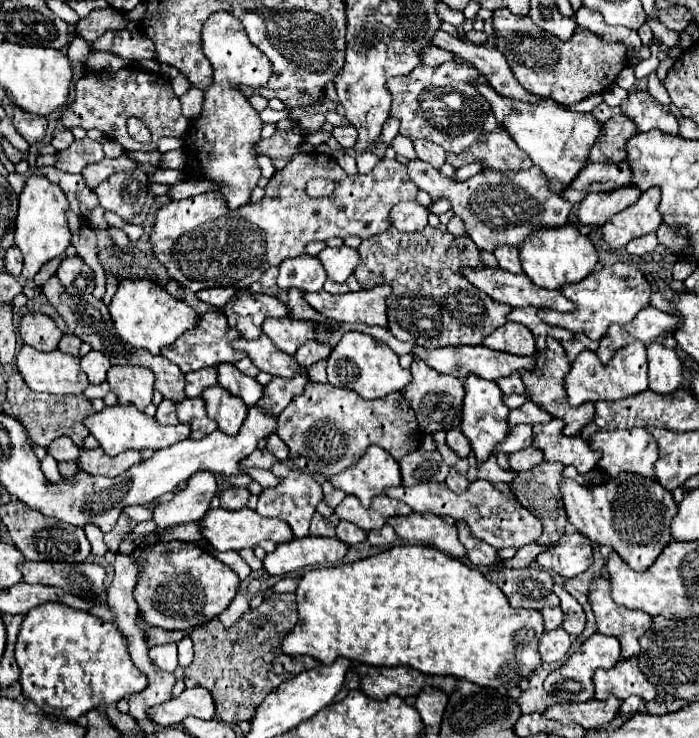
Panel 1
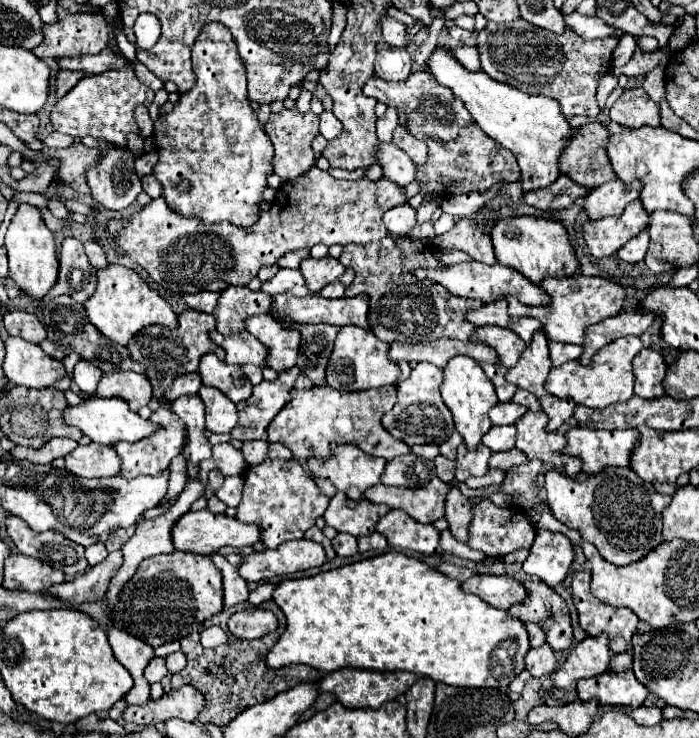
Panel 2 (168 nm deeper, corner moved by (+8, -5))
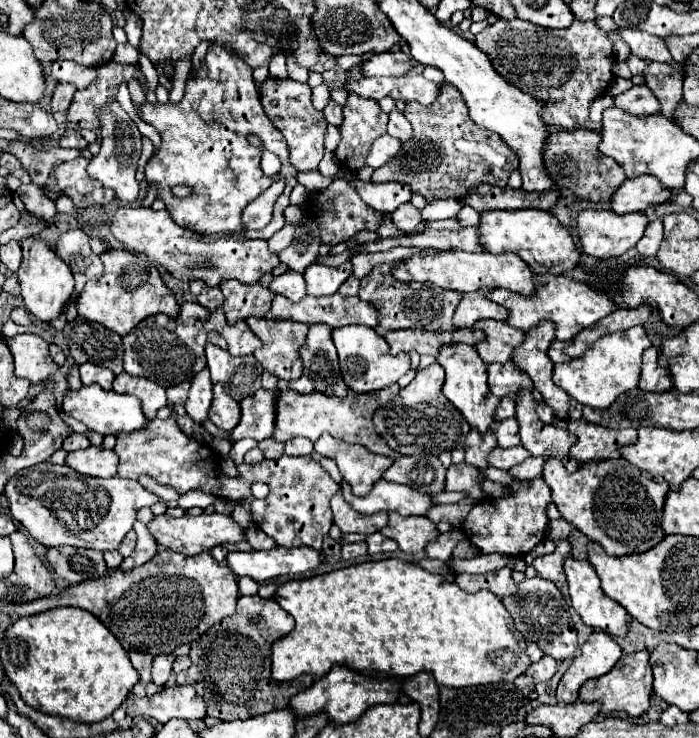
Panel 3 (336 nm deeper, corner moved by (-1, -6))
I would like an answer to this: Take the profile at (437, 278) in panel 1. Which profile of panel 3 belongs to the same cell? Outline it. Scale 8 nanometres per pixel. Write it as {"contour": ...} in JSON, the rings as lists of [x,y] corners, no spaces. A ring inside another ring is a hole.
{"contour":[[[382,263],[376,265],[362,281],[360,281],[360,291],[358,297],[372,303],[378,311],[378,335],[386,335],[388,331],[398,331],[398,329],[428,329],[428,331],[456,331],[456,325],[452,323],[454,309],[462,301],[460,293],[444,291],[444,289],[424,289],[420,283],[404,283],[398,281],[392,275],[392,267],[396,263]]]}

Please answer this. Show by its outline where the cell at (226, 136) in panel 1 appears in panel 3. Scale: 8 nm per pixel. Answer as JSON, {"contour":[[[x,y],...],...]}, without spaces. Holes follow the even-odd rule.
{"contour":[[[210,45],[196,77],[186,83],[184,99],[178,105],[144,103],[140,107],[140,117],[154,125],[162,137],[160,151],[146,165],[146,179],[158,185],[158,197],[166,203],[166,209],[178,225],[208,235],[244,231],[240,221],[244,207],[280,179],[286,181],[286,195],[278,197],[272,221],[264,229],[244,231],[244,235],[250,239],[270,239],[286,223],[282,211],[290,203],[288,197],[296,185],[296,171],[288,163],[288,145],[272,121],[268,121],[256,91],[252,69],[236,51],[224,45]],[[248,135],[258,135],[262,147],[250,145]],[[262,149],[280,157],[282,169],[276,177],[264,177],[260,169]],[[174,185],[190,185],[194,195],[184,199],[174,197],[170,195]]]}

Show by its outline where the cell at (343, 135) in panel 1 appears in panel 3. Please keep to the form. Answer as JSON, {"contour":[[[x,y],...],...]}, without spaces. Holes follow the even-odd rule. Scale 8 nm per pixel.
{"contour":[[[330,101],[322,113],[324,113],[326,121],[328,121],[330,125],[334,125],[334,127],[340,127],[342,121],[344,121],[344,117],[342,117],[342,107],[336,105],[334,101]]]}

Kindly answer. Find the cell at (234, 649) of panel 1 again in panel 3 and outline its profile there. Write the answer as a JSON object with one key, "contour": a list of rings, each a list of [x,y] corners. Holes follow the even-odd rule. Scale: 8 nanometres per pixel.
{"contour":[[[258,595],[238,599],[236,613],[216,623],[204,637],[190,643],[192,667],[176,675],[178,685],[192,685],[196,693],[208,705],[208,717],[220,721],[250,719],[270,709],[282,709],[302,689],[300,681],[274,681],[270,677],[270,647],[274,641],[288,635],[294,627],[294,619],[276,603],[264,601]],[[260,615],[262,621],[252,625],[250,617]]]}

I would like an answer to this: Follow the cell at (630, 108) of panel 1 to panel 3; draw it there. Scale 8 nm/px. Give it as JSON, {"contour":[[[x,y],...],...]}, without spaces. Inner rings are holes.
{"contour":[[[634,85],[630,91],[614,97],[614,105],[626,113],[632,113],[634,117],[660,113],[660,103],[656,101],[654,93],[644,85],[640,85],[640,87]]]}

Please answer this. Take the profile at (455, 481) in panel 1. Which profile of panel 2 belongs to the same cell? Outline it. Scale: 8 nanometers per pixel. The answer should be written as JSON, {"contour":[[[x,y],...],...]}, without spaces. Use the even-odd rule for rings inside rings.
{"contour":[[[455,482],[451,484],[451,492],[447,496],[447,522],[449,522],[449,530],[453,532],[453,536],[461,542],[467,542],[467,528],[469,528],[469,520],[471,520],[471,506],[467,502],[467,498],[457,490]]]}

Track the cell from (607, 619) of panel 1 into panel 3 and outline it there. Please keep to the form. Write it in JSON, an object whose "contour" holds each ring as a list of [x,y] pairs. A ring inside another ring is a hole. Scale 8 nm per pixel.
{"contour":[[[568,559],[564,563],[564,571],[566,571],[566,579],[570,585],[570,599],[572,599],[572,607],[576,609],[576,613],[582,617],[582,621],[592,627],[592,629],[600,629],[612,637],[626,637],[628,629],[630,629],[630,613],[616,601],[612,601],[610,597],[604,595],[604,591],[600,589],[600,579],[596,575],[596,571],[592,569],[592,565],[588,561],[576,561],[576,559]]]}

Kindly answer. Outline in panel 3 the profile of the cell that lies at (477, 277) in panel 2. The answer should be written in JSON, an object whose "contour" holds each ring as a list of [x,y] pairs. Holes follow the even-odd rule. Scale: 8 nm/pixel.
{"contour":[[[448,251],[442,255],[434,255],[434,257],[410,257],[406,261],[396,263],[396,267],[392,269],[394,277],[398,277],[398,281],[420,281],[420,283],[434,283],[442,289],[452,289],[452,291],[460,291],[460,293],[474,293],[480,289],[496,289],[496,287],[504,287],[510,289],[514,293],[520,293],[522,297],[534,297],[536,295],[536,287],[532,283],[532,271],[530,267],[516,255],[512,253],[504,253],[504,255],[492,255],[488,251],[484,253],[464,253],[464,251]]]}

